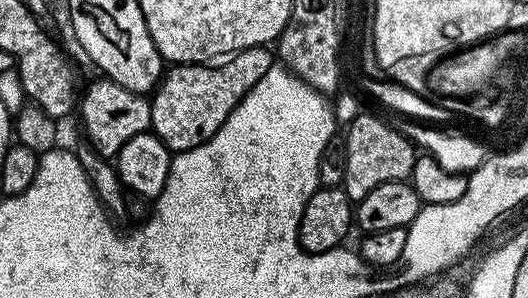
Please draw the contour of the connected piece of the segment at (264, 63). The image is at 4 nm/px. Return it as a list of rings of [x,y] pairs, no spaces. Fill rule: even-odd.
[[[268,46],[248,47],[236,52],[232,58],[239,65],[239,69],[233,71],[233,87],[203,87],[207,85],[207,73],[183,75],[191,77],[191,89],[171,89],[164,87],[162,83],[157,84],[151,95],[151,131],[163,141],[163,145],[169,148],[170,152],[190,151],[215,137],[223,121],[227,121],[227,117],[231,117],[231,113],[243,101],[243,97],[239,97],[241,85],[237,83],[243,83],[243,93],[246,95],[257,84],[259,77],[263,77],[263,73],[275,66],[274,52]]]

